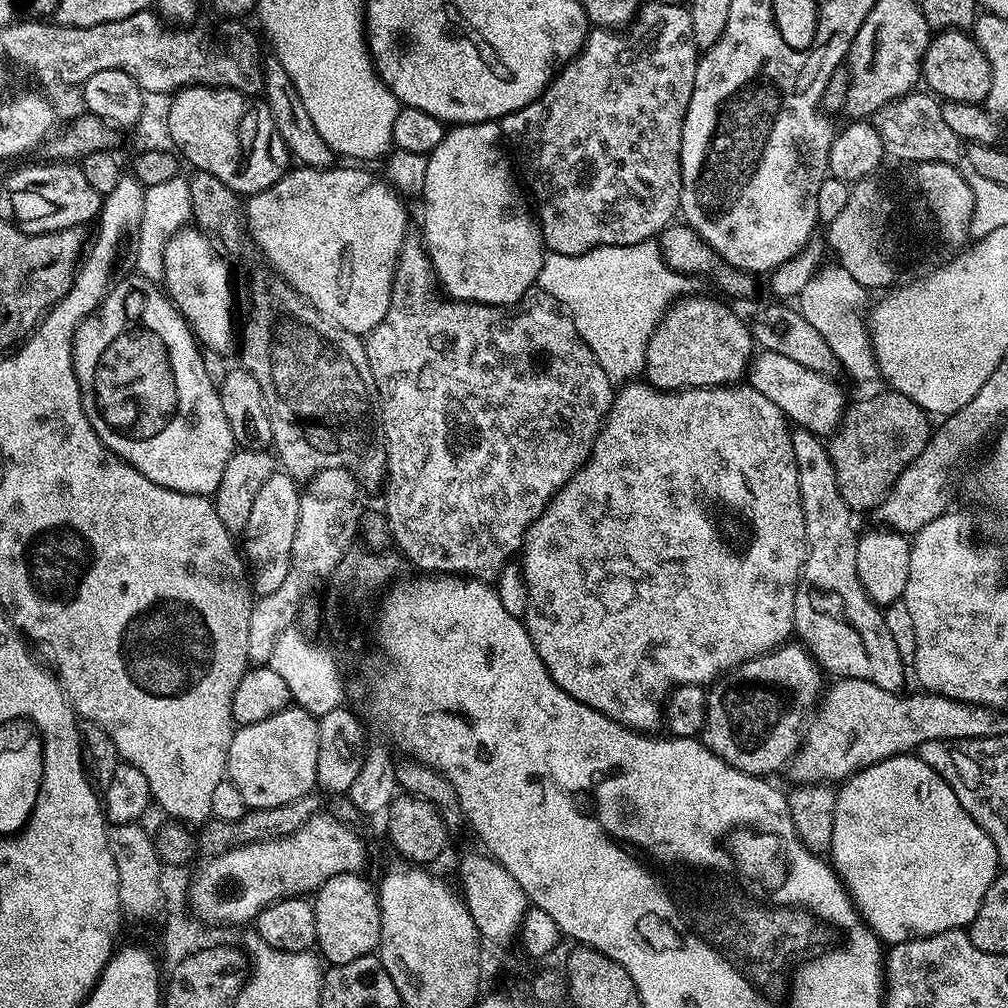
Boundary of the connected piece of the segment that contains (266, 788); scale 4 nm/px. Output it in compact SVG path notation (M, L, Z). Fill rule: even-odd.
M286 707L262 722L237 727L232 733L226 776L234 782L234 786L238 786L238 791L242 793L242 798L246 798L249 808L286 806L286 802L294 802L294 798L309 795L317 787L317 774L318 720L305 708Z

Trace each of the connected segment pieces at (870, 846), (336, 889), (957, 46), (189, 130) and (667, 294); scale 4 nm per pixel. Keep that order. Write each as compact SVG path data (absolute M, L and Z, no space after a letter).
M901 754L886 758L877 764L871 764L869 768L860 769L843 781L839 788L840 792L838 790L835 793L830 863L841 884L847 889L861 921L867 924L873 934L888 946L900 944L903 940L917 940L919 936L933 936L951 928L967 929L972 923L974 914L978 914L978 906L986 890L996 880L1001 862L994 842L990 842L986 830L982 830L982 826L978 826L978 822L974 822L974 818L970 818L966 810L962 810L962 802L958 802L954 790L950 790L947 782L934 769L926 766L926 762L922 762L919 755Z
M343 872L327 880L314 893L315 947L329 965L354 962L354 958L371 956L379 949L380 897L374 884L364 878L355 872Z
M944 30L928 41L924 55L922 80L941 101L953 100L967 104L983 105L990 94L990 62L976 41L964 30Z
M203 86L181 88L171 99L170 133L175 151L185 161L188 159L193 164L191 166L193 169L214 174L214 178L222 178L222 182L226 182L230 190L234 190L244 198L274 186L274 182L278 182L284 177L285 172L289 171L288 148L282 140L282 135L275 128L274 118L271 117L271 111L263 99L245 96L243 92L236 92L232 88Z
M655 239L643 240L637 244L605 244L592 248L577 256L548 252L542 262L538 281L539 291L550 294L560 303L561 309L572 317L578 334L590 346L598 366L606 370L613 382L628 382L645 371L646 350L654 330L660 324L664 313L681 295L685 277L667 265L660 254L659 243Z

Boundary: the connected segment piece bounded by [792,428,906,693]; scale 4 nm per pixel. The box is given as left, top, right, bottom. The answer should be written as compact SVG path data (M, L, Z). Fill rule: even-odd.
M796 428L792 445L808 539L808 555L804 558L804 570L794 598L795 635L800 635L799 643L825 673L833 672L836 678L874 682L882 690L899 693L904 684L906 661L898 654L883 611L862 590L856 557L858 531L852 525L854 512L838 492L828 444L813 432Z

